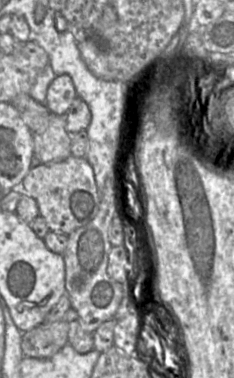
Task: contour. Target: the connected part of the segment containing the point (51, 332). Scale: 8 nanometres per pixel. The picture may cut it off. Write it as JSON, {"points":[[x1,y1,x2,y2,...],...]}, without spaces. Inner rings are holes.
{"points":[[65,321,41,323,22,333,21,349,24,356,50,358,68,343]]}

